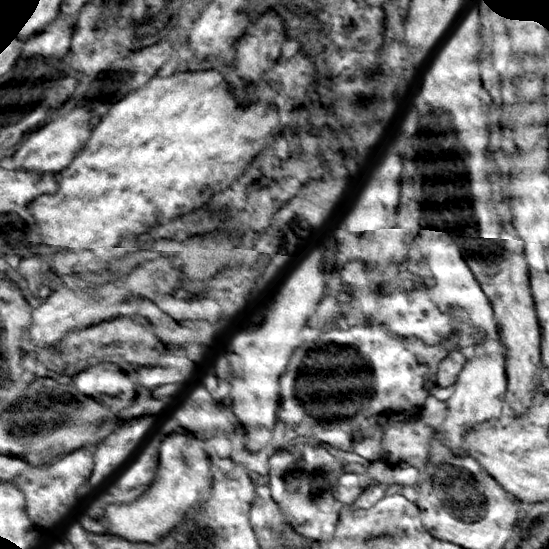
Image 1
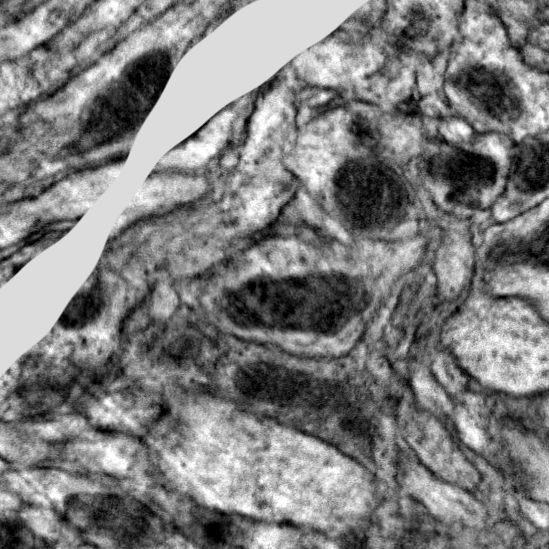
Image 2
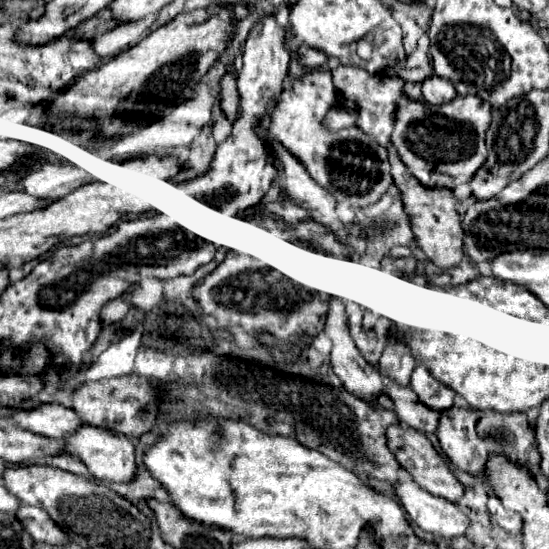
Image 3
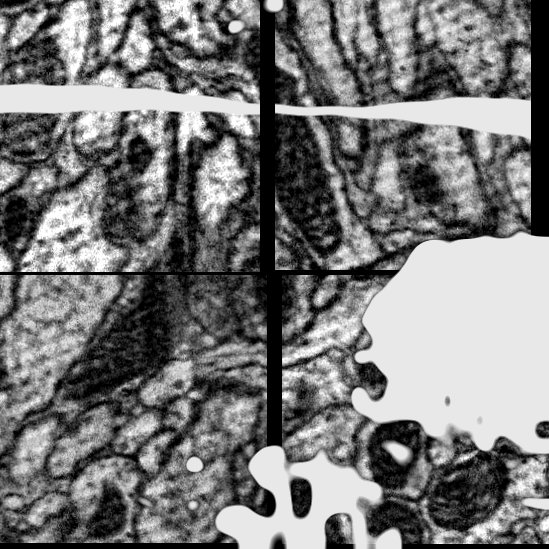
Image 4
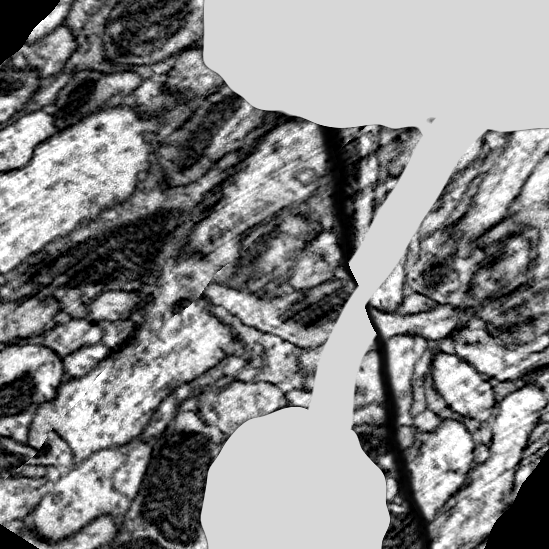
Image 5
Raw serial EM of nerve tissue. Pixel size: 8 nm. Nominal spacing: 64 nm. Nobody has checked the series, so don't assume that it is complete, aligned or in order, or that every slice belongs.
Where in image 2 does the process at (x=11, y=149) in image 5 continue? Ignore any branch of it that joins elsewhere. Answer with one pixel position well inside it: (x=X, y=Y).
(x=278, y=546)

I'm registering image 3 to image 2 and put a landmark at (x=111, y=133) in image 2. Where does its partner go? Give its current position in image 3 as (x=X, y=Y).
(x=125, y=132)

